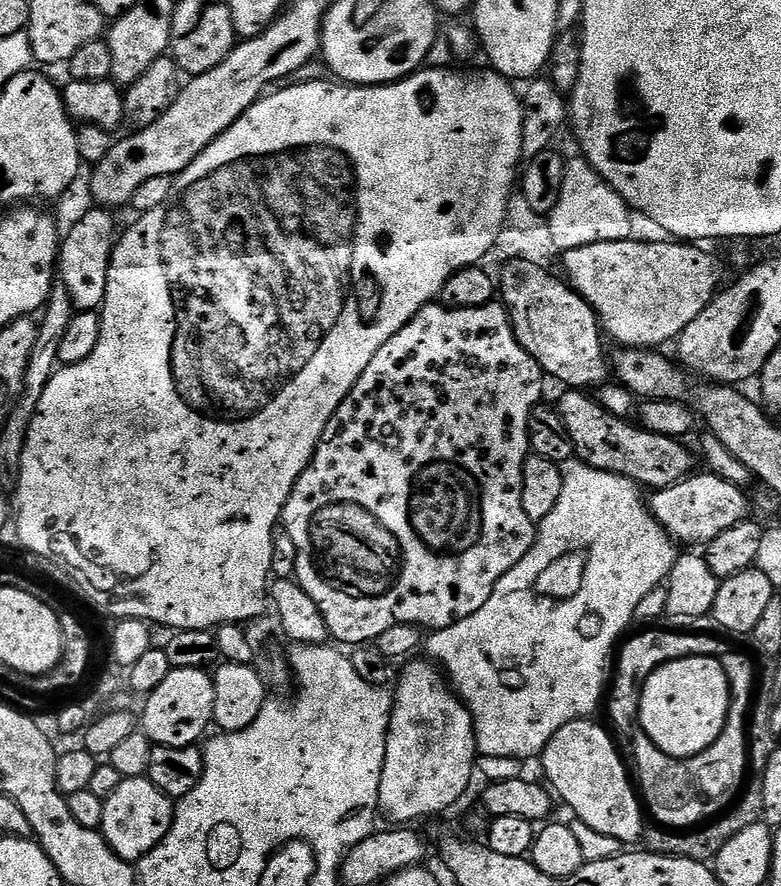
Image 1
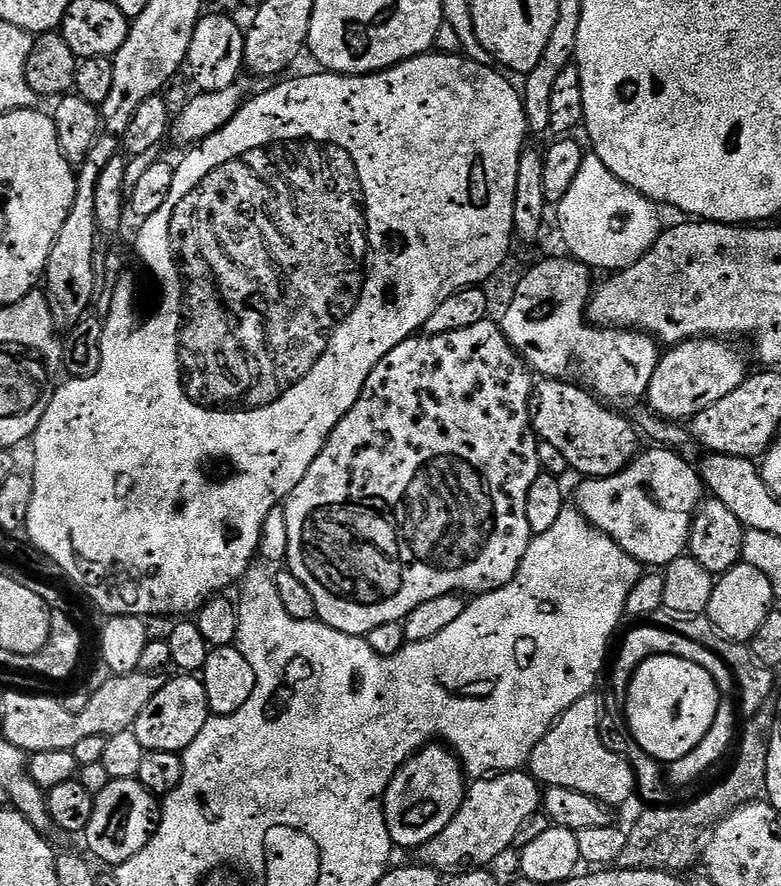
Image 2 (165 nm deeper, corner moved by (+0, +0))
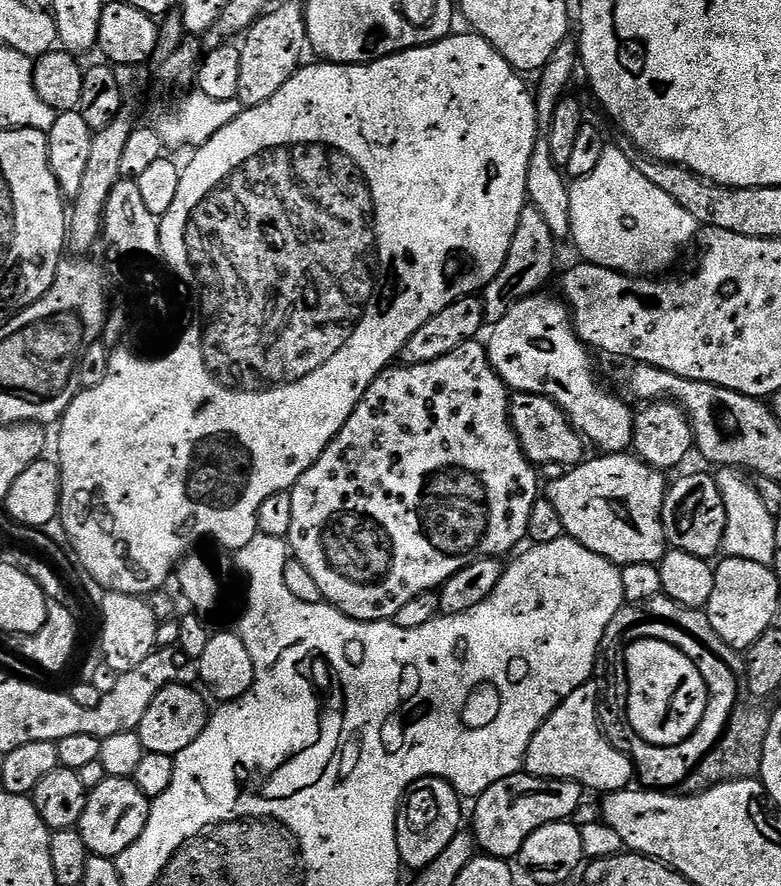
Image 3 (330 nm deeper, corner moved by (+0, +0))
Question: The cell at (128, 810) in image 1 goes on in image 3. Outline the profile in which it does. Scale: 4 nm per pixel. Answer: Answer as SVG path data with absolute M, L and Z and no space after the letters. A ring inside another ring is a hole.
M109 776L98 787L89 791L86 810L82 810L82 818L78 825L89 853L93 856L113 858L120 856L122 850L134 846L142 830L146 830L151 809L148 796L142 794L142 790L138 790L138 786L133 784L131 779Z

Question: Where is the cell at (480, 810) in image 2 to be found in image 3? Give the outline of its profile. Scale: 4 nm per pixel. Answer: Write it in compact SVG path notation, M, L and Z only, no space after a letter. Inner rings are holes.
M522 771L510 778L502 778L502 782L494 782L480 796L475 797L476 809L472 812L470 831L476 838L476 847L485 856L493 856L499 860L511 861L519 857L522 846L526 846L526 838L534 834L534 830L542 830L547 824L558 824L570 821L578 806L586 800L585 789L573 780L551 780L545 776L530 776Z

